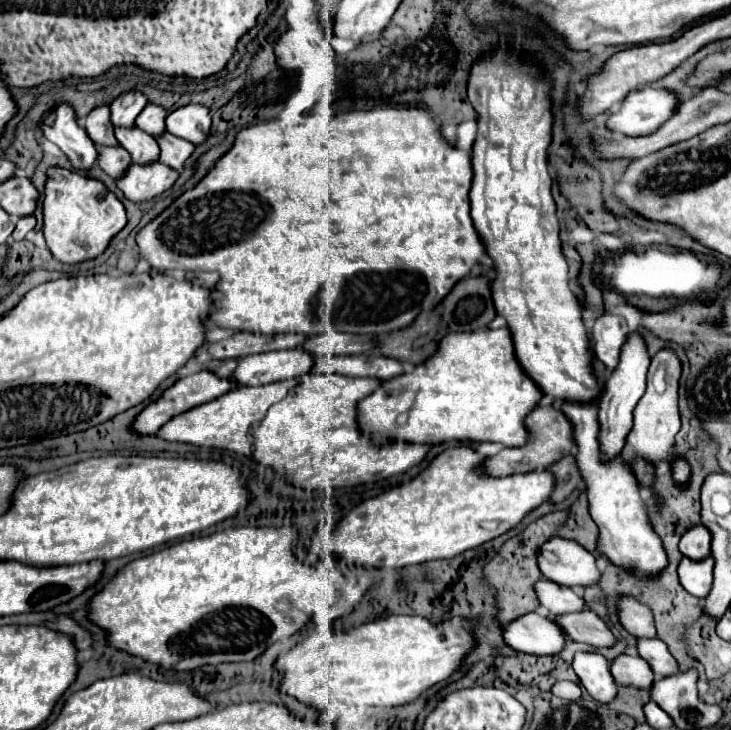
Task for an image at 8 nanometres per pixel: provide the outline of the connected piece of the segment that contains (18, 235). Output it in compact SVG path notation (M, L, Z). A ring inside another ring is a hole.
M23 216L23 218L19 218L17 224L15 224L15 230L13 230L13 240L23 240L25 234L29 230L33 230L33 228L35 228L35 216Z

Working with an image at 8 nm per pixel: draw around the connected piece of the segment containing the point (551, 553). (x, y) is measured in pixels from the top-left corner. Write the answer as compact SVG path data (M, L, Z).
M551 538L543 544L539 550L539 570L547 580L569 588L587 588L601 576L595 558L577 542L565 538Z

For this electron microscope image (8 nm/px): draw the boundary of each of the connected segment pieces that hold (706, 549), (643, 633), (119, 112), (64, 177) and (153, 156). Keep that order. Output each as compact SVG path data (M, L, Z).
M697 524L683 534L679 550L691 560L705 560L707 556L711 556L711 532L703 524Z
M619 596L617 600L617 616L621 626L639 638L655 638L655 626L651 610L637 602L633 596Z
M135 90L123 92L121 96L117 96L111 102L111 122L115 126L131 126L131 124L135 124L135 118L145 108L145 104L147 104L145 94L135 92Z
M49 168L43 200L43 236L51 254L67 264L99 256L127 224L125 208L103 182L65 168Z
M115 128L115 138L131 154L135 164L149 164L159 160L157 140L141 128Z

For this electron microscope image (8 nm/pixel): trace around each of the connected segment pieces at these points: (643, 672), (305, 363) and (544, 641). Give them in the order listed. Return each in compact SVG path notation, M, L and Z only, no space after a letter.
M621 654L613 660L611 674L617 686L637 686L645 690L649 690L655 680L645 660L641 656L629 656L629 654Z
M279 350L279 352L263 352L255 356L245 356L237 362L237 368L229 376L237 386L265 386L271 382L281 382L287 378L295 378L311 370L315 358L307 352Z
M529 612L503 626L503 642L515 652L545 656L563 650L565 634L551 618Z

